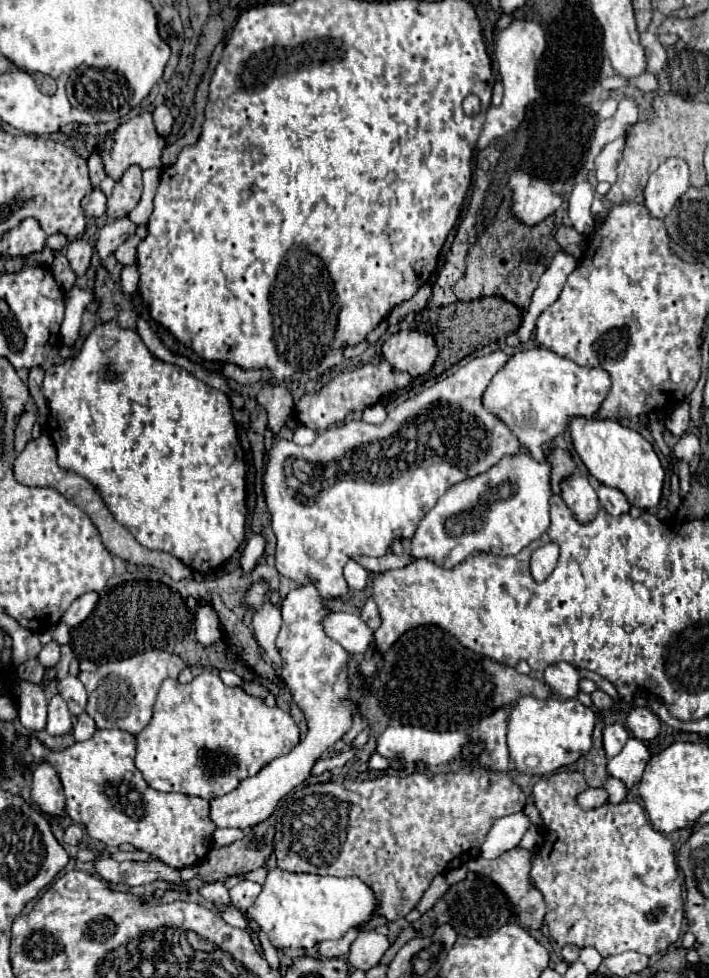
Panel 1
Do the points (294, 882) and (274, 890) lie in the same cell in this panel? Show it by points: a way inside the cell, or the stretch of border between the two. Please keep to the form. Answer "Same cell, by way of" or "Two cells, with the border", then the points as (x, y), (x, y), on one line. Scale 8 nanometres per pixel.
Same cell, by way of (287, 888)

